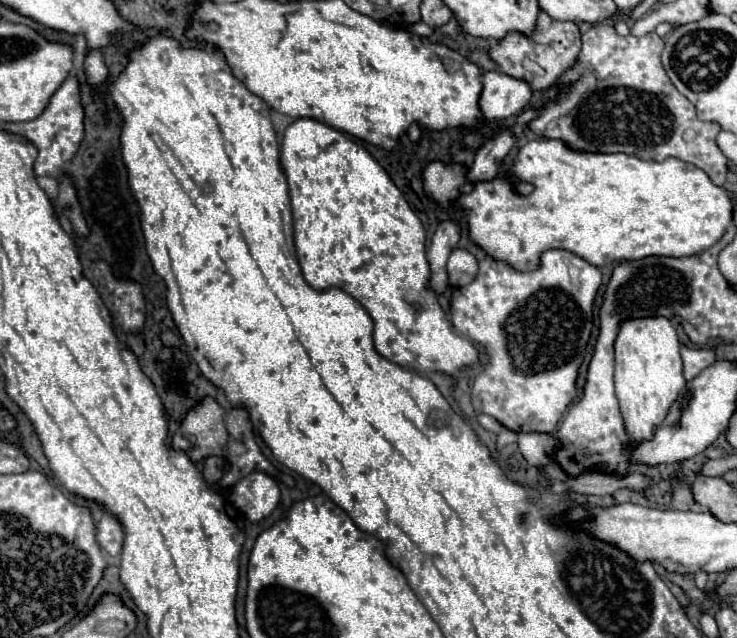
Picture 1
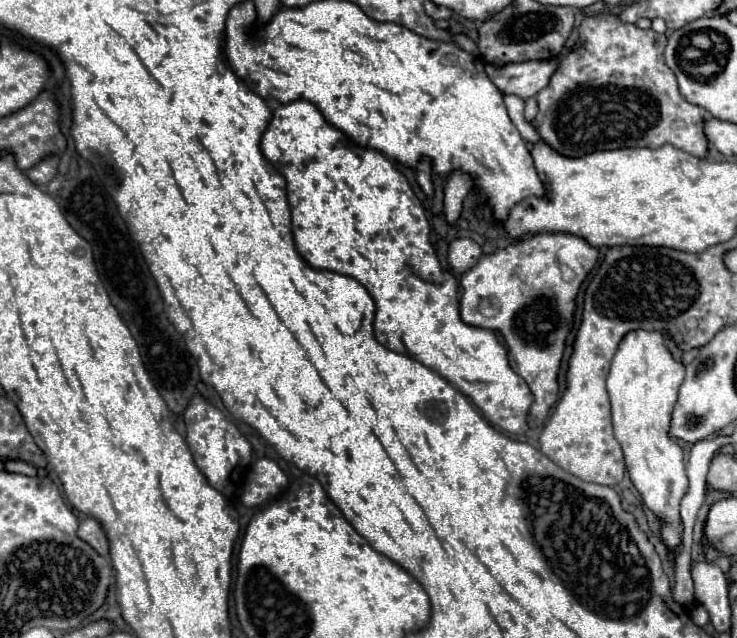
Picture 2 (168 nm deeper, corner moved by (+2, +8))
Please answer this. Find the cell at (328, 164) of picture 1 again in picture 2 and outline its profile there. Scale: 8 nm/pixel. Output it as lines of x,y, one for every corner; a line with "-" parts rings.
309,101
281,105
261,135
261,149
265,149
265,159
273,169
287,181
287,201
291,207
292,233
297,251
311,267
349,275
369,291
377,307
377,341
397,353
401,353
403,341
411,357
471,397
487,421
513,435
525,435
529,429
527,415
533,403
533,393
525,379
511,369
507,349
499,343
497,335
491,329
463,323
459,315
457,279
449,271
443,271
429,241
431,227
421,203
407,179
385,159
385,155
349,143
349,139
331,127

